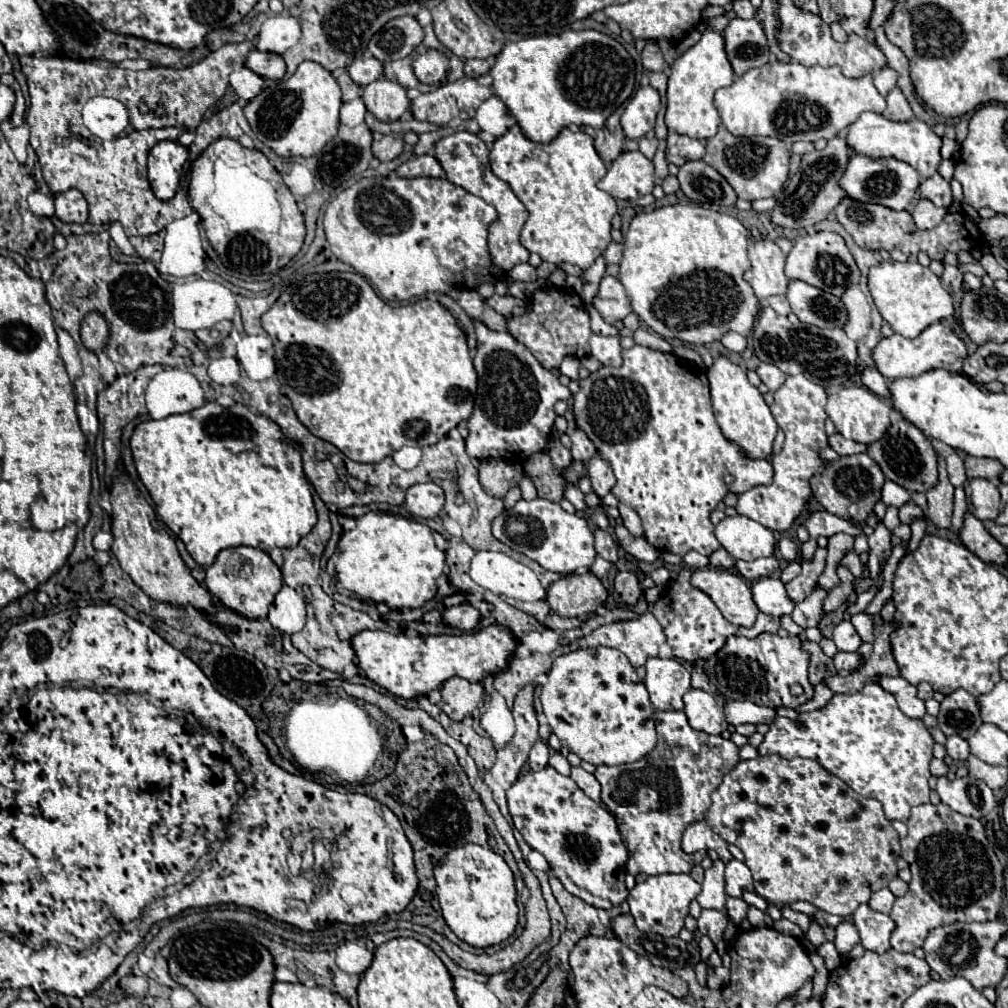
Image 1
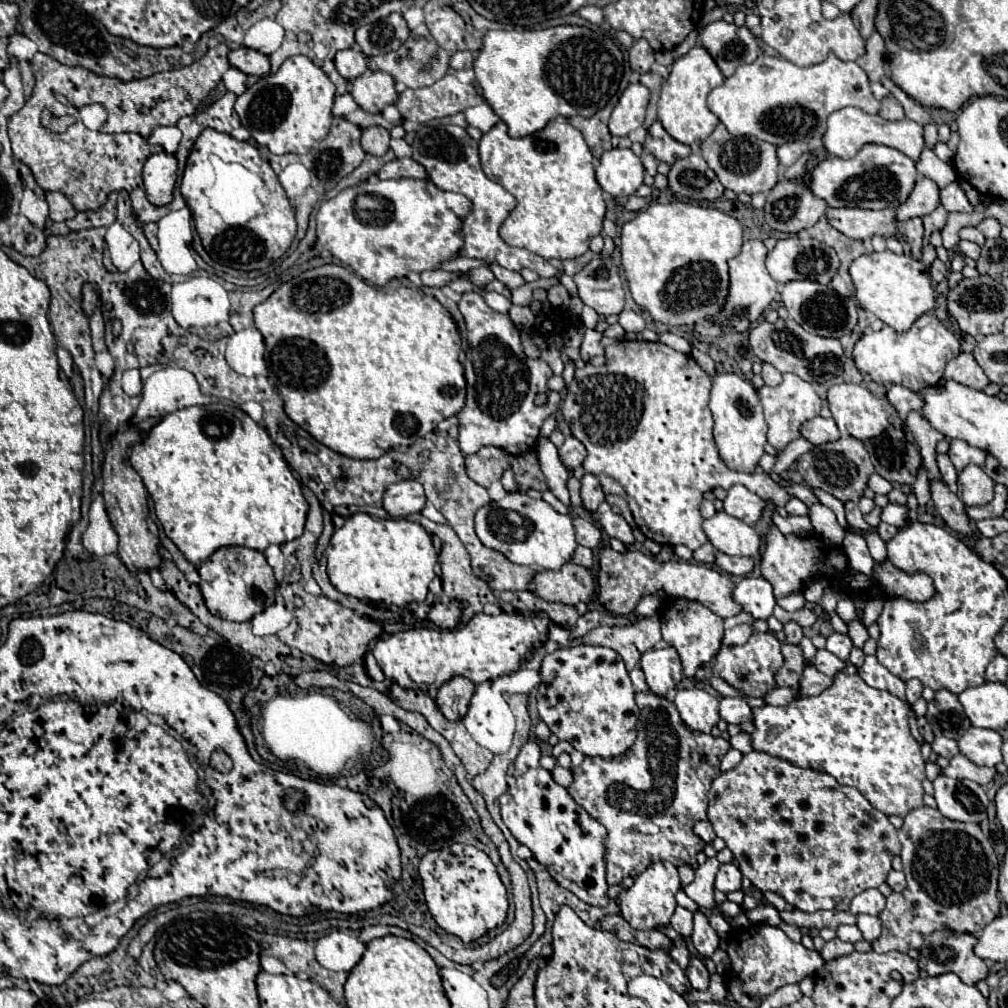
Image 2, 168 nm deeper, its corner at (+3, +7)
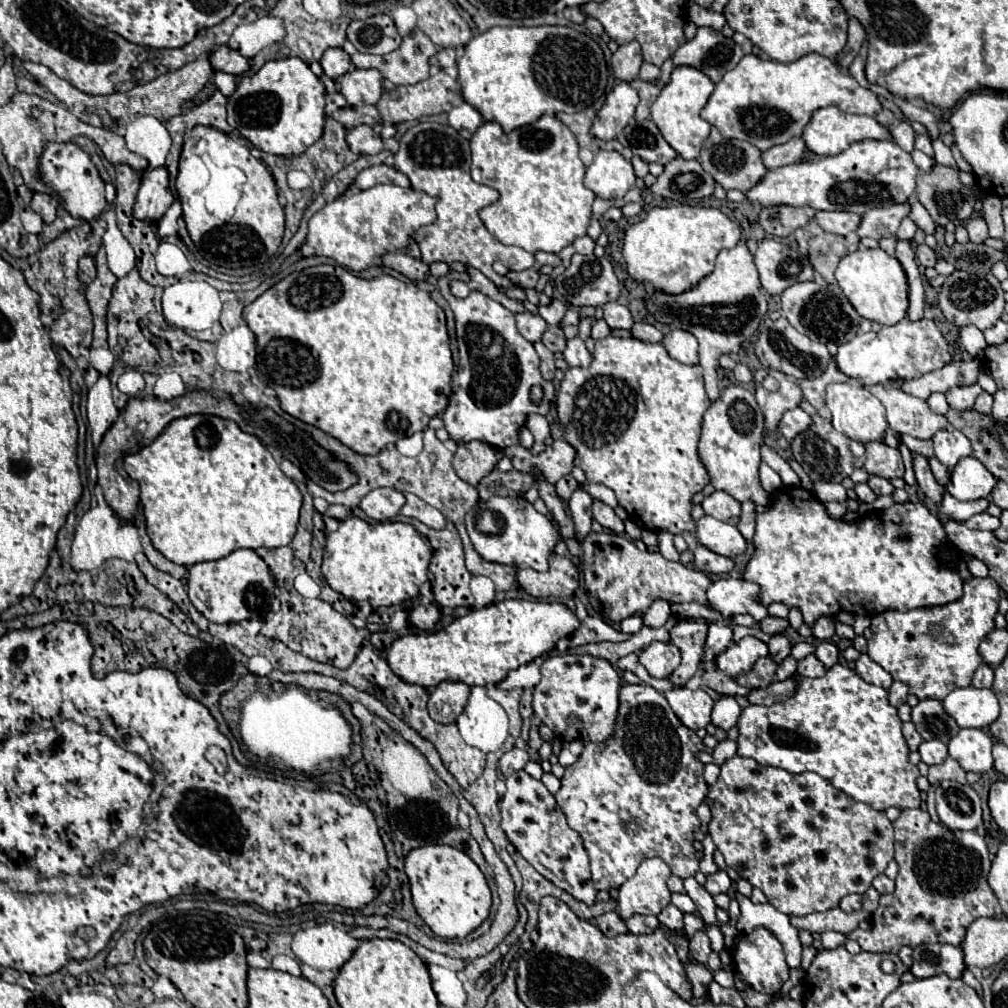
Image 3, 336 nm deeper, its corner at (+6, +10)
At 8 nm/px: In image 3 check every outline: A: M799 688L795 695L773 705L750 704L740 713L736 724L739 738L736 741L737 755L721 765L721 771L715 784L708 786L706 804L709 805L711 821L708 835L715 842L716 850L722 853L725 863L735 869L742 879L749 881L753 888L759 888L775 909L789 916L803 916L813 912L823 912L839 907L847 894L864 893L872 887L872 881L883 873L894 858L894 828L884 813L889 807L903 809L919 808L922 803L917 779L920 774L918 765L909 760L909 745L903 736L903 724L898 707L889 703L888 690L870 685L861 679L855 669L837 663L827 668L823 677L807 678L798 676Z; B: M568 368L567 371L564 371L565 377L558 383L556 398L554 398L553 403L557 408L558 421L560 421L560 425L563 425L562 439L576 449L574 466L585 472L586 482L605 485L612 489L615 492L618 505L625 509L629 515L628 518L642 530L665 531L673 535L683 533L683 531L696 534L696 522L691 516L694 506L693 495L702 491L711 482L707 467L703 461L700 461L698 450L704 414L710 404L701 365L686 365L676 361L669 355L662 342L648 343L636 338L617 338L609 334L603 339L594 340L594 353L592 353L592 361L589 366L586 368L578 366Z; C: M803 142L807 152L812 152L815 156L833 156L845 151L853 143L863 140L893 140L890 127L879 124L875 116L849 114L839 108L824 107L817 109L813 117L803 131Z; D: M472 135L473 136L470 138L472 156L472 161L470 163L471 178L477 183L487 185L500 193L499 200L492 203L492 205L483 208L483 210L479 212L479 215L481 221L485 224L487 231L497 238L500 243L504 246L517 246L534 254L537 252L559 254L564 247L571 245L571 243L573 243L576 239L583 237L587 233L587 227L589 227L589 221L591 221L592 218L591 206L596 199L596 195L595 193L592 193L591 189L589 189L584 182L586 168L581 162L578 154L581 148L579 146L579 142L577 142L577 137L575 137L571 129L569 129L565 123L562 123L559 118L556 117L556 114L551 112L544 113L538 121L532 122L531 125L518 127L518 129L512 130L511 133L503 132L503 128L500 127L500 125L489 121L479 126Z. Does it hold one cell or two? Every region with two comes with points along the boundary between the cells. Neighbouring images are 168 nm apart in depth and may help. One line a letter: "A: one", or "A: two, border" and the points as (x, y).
A: two, border (737, 755), (750, 756), (761, 764), (789, 772), (811, 770), (856, 800), (883, 811)
B: one
C: one
D: one

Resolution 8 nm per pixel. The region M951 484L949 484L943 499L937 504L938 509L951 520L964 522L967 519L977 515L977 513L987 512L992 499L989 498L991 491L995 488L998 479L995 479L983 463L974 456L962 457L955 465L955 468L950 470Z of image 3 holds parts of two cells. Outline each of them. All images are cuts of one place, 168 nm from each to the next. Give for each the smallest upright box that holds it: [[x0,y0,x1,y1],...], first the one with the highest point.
[[947,456,998,501],[937,489,991,522]]

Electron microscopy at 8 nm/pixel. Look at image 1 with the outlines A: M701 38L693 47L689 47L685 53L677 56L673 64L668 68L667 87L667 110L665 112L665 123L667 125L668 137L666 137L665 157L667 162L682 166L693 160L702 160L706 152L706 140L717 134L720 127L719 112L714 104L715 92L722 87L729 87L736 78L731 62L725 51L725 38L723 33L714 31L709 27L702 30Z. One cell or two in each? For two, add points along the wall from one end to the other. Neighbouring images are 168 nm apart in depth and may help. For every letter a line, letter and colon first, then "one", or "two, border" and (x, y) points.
A: two, border (669, 130), (675, 130), (705, 142)

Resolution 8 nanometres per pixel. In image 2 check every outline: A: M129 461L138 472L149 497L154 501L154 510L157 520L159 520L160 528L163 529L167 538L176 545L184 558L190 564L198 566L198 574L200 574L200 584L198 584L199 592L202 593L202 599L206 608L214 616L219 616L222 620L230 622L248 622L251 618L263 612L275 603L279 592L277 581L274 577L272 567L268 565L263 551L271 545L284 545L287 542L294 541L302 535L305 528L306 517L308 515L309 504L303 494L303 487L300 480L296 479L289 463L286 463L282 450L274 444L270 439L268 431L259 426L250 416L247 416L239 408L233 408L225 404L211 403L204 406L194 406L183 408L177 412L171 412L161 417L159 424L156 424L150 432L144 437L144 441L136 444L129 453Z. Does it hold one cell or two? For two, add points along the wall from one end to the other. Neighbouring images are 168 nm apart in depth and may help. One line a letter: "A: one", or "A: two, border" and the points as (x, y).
A: two, border (262, 552), (251, 547), (227, 545), (216, 549), (198, 566)

